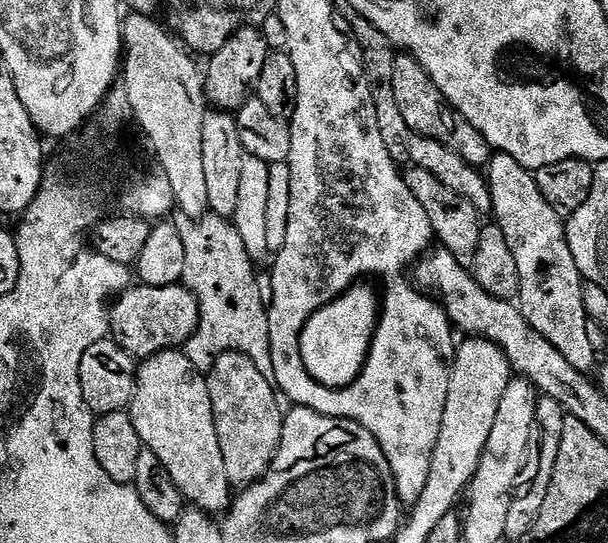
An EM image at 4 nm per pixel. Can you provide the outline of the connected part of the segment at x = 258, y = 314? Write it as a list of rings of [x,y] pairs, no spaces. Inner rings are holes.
[[[206,214],[199,220],[192,220],[178,215],[175,220],[179,230],[179,238],[183,238],[184,265],[183,283],[191,289],[199,302],[199,326],[195,334],[183,345],[185,357],[188,358],[202,374],[208,374],[211,366],[224,352],[242,352],[259,366],[259,374],[263,378],[275,378],[275,370],[271,367],[271,342],[269,341],[269,309],[266,297],[261,297],[263,284],[257,281],[258,265],[247,254],[247,246],[243,246],[243,238],[239,238],[239,230],[235,230],[232,219],[224,216]]]

